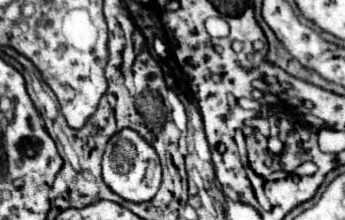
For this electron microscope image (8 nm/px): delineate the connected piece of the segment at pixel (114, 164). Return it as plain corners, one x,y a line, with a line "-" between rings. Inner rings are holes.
120,129
118,133
114,133
110,137
110,141
106,145
104,159
102,159
102,177
104,177
106,185
114,193
118,193
122,199
128,199
134,203
148,201
156,195
160,181
162,181
158,153
134,129

